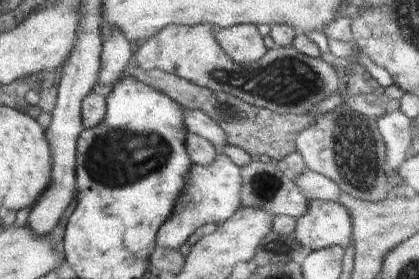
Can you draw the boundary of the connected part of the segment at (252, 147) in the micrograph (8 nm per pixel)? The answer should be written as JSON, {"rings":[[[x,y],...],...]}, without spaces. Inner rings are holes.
{"rings":[[[129,62],[124,74],[121,78],[125,76],[133,76],[134,78],[144,82],[146,85],[153,89],[157,89],[164,94],[167,94],[174,102],[177,102],[184,109],[198,109],[207,114],[212,120],[225,132],[225,142],[226,144],[238,146],[242,148],[252,156],[253,158],[263,158],[267,160],[273,160],[274,162],[279,161],[281,158],[288,156],[296,152],[297,146],[295,145],[295,140],[298,133],[301,133],[303,130],[306,130],[309,126],[316,124],[323,118],[323,114],[320,113],[316,116],[312,115],[281,115],[275,112],[272,112],[268,109],[263,109],[243,100],[240,100],[238,97],[232,96],[231,94],[225,92],[214,92],[206,87],[198,86],[193,82],[184,80],[180,76],[176,76],[171,72],[166,72],[160,70],[159,68],[152,68],[152,70],[142,70],[139,66],[136,66],[135,63]]]}

